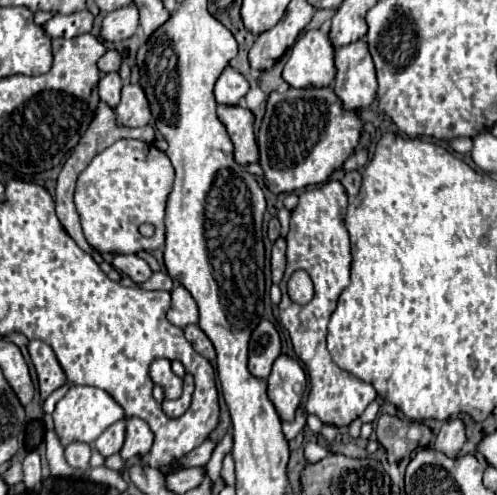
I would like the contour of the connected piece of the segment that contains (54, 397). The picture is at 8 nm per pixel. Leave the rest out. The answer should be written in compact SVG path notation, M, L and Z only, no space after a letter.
M64 383L62 387L58 387L54 393L50 393L46 399L44 399L44 403L42 403L42 409L46 411L46 413L52 413L54 411L54 407L56 407L56 403L66 395L66 391L68 391L68 383Z

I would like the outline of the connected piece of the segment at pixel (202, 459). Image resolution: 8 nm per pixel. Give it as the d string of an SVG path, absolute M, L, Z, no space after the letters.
M206 439L198 449L194 449L190 455L186 455L186 457L182 459L184 467L196 467L196 465L198 465L198 467L204 467L204 465L210 461L210 457L212 457L214 447L216 447L216 443L210 441L210 439Z

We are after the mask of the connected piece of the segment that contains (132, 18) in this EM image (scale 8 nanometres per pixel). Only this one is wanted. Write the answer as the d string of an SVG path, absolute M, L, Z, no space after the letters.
M130 3L126 7L120 7L116 11L110 11L102 21L102 39L116 43L130 39L138 29L138 9L136 3Z

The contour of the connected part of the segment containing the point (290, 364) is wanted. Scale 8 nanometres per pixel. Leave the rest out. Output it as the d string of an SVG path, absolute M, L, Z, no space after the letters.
M280 355L274 361L272 373L268 377L268 397L274 403L280 419L292 421L294 411L302 401L306 387L306 373L300 363L290 355Z

